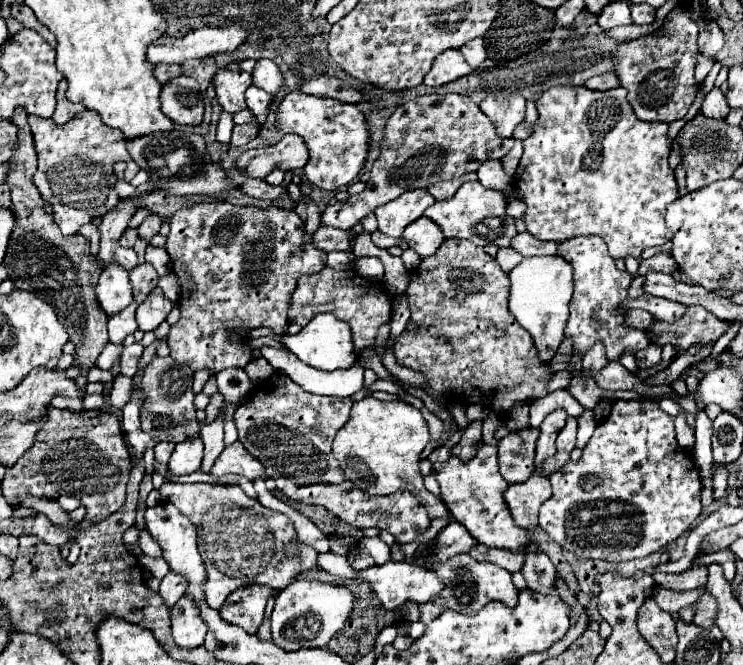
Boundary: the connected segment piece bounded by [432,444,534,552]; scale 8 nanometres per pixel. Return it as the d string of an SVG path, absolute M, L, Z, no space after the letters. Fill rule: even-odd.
M482 444L482 448L478 448L478 456L470 460L470 464L462 464L462 460L450 456L448 462L432 466L432 476L440 482L442 502L452 512L456 522L466 526L466 530L472 534L474 540L490 548L506 548L512 552L520 552L522 548L526 548L526 552L530 552L534 540L528 534L528 530L514 524L508 504L502 496L508 484L498 472L496 446Z

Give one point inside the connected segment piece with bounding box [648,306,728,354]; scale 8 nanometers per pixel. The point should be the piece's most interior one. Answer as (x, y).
(698, 327)

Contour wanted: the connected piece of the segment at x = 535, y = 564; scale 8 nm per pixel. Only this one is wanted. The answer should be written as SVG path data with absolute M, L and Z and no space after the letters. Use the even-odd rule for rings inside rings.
M530 552L526 554L526 562L522 574L528 582L528 588L540 594L550 594L554 588L556 568L544 552Z

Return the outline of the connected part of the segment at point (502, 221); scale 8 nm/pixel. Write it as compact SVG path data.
M464 182L452 198L432 204L424 216L432 218L442 228L446 238L466 238L476 246L508 246L516 234L514 220L506 214L506 198L502 192L488 190L480 182Z

